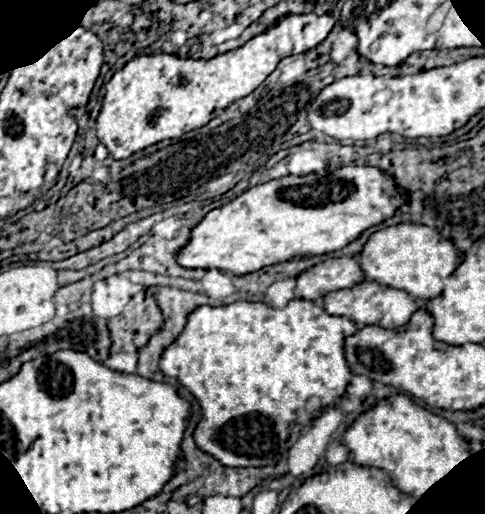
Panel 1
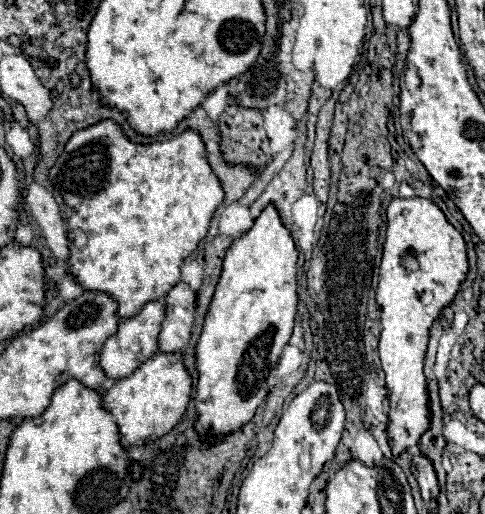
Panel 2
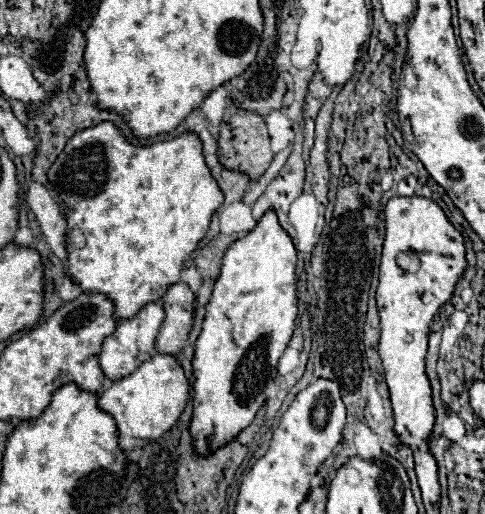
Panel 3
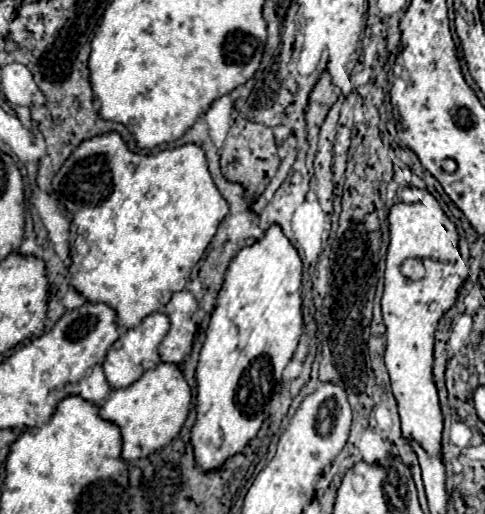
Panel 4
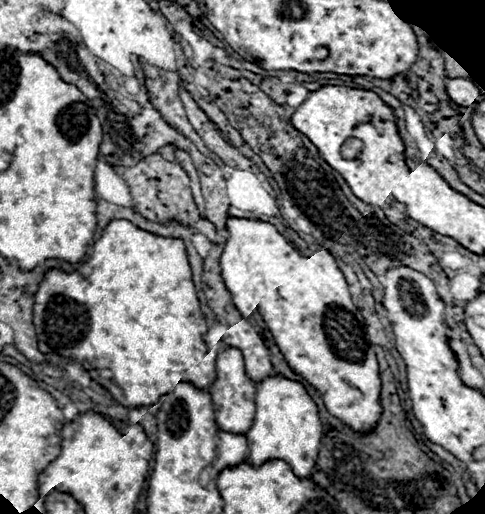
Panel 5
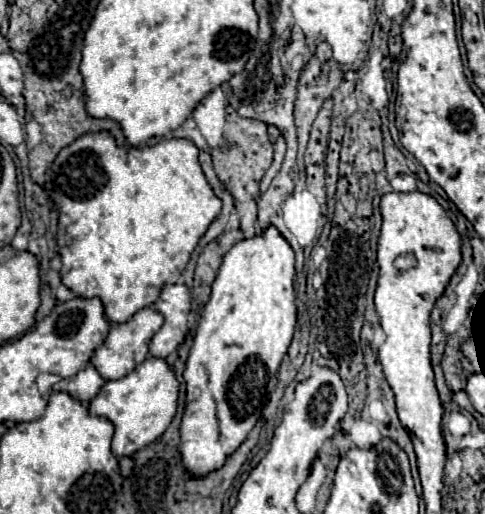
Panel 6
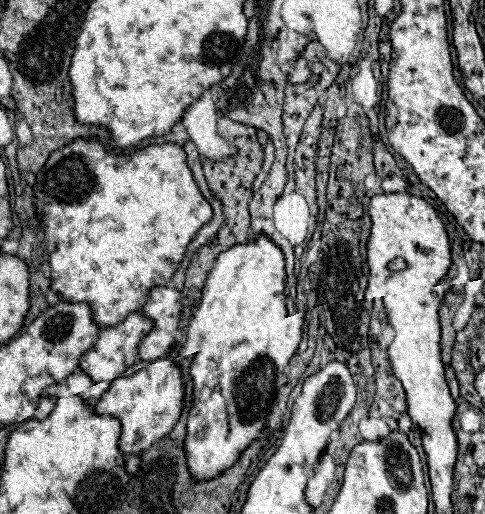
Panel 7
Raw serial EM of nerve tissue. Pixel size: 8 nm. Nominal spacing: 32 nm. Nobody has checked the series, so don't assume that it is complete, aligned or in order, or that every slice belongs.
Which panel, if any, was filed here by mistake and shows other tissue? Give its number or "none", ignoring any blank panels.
none

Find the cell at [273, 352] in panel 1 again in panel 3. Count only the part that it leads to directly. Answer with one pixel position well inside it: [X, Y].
[137, 213]

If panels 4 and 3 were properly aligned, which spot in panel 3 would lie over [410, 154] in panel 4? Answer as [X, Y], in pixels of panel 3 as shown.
[415, 162]

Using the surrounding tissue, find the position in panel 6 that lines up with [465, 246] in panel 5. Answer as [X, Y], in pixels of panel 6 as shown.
[395, 409]

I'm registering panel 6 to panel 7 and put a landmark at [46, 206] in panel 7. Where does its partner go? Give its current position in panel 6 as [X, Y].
[55, 203]

